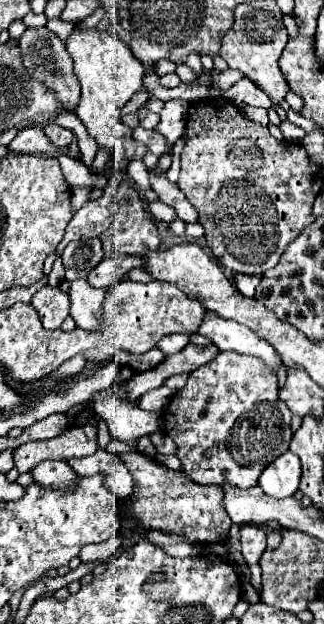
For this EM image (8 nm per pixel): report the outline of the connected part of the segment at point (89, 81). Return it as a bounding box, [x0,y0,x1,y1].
[66,29,150,161]

